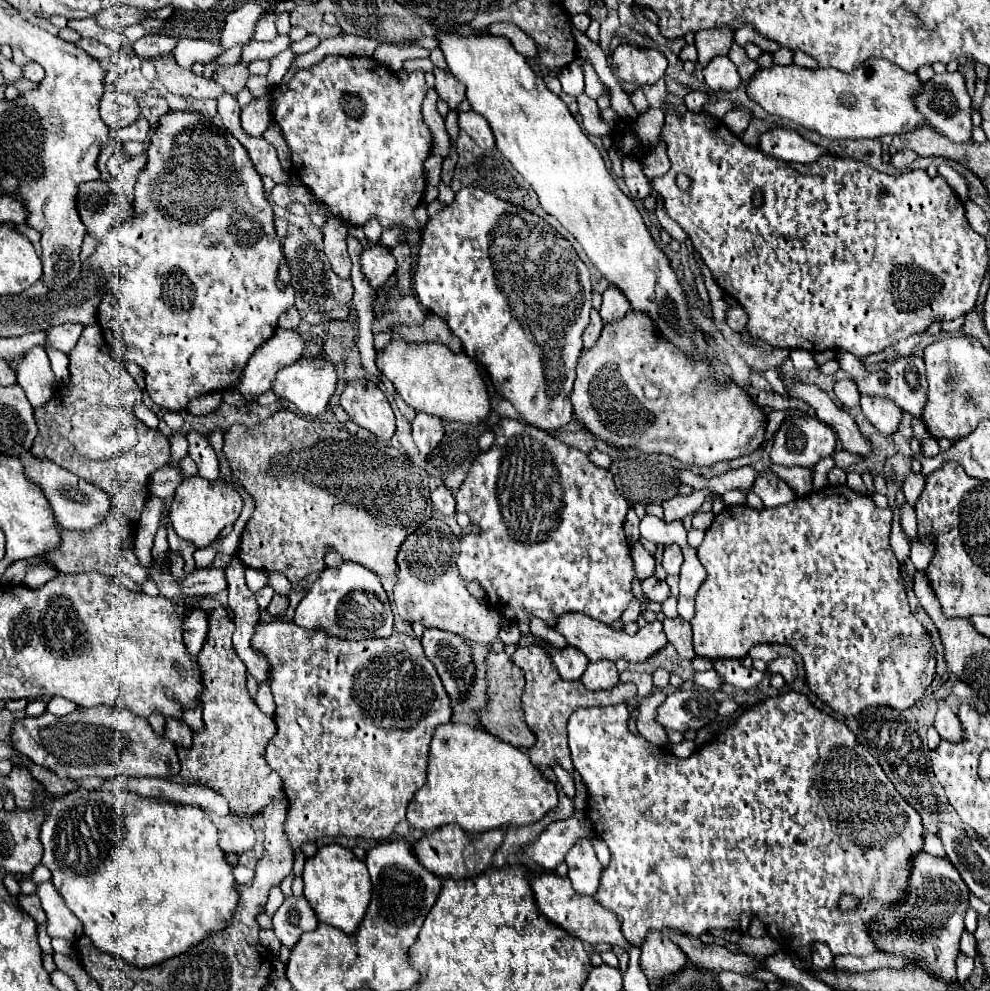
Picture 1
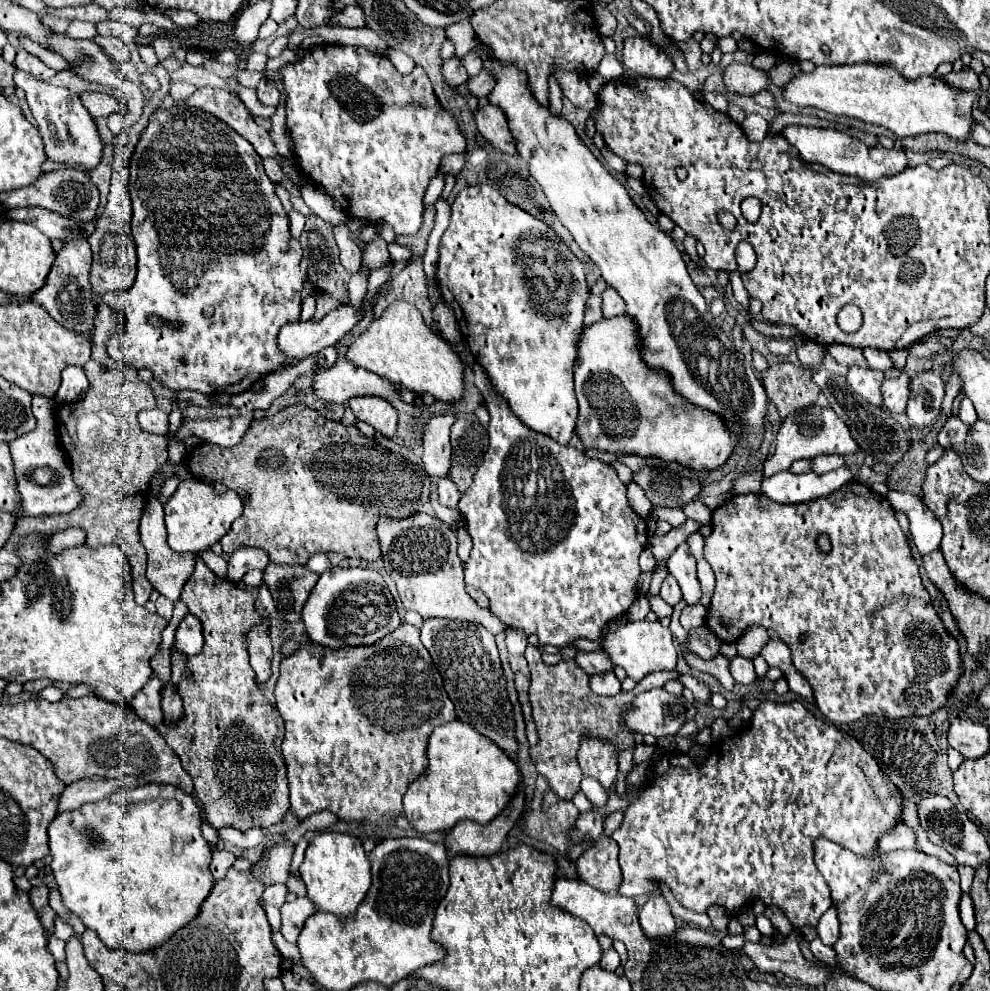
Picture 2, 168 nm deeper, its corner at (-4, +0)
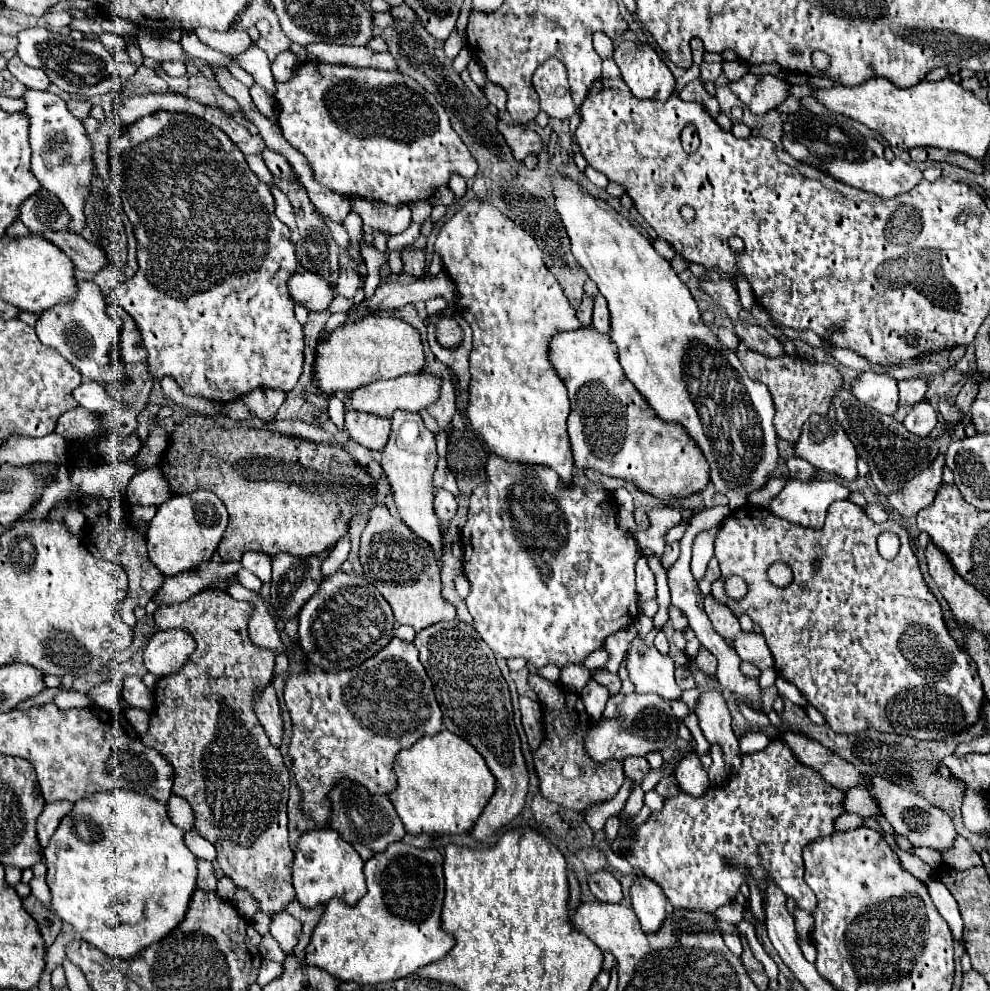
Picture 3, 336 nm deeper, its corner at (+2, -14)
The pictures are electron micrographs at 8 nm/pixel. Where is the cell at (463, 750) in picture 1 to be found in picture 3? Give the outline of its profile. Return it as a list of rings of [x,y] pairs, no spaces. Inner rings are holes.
[[[450,731],[422,737],[414,747],[400,751],[394,771],[398,787],[390,793],[390,801],[410,835],[444,837],[468,833],[494,795],[494,775],[482,755]]]

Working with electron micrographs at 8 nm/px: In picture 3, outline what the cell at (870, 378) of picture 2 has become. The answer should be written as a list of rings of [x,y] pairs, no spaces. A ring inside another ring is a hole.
[[[868,371],[854,377],[848,387],[856,399],[882,415],[894,415],[898,409],[898,387],[896,381],[888,375]]]

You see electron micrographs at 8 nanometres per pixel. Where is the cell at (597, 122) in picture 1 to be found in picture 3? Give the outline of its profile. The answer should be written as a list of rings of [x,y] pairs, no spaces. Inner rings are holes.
[[[548,59],[542,63],[532,77],[532,85],[540,97],[540,109],[550,117],[568,119],[578,113],[568,85],[566,67],[558,59]]]

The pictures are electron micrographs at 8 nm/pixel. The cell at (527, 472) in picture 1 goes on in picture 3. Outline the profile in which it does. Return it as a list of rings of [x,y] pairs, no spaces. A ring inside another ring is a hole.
[[[490,455],[486,465],[486,481],[484,485],[478,485],[470,495],[468,521],[462,527],[462,543],[464,543],[464,575],[470,581],[470,593],[466,597],[468,611],[474,617],[474,627],[480,633],[480,637],[488,643],[488,647],[496,655],[502,655],[504,659],[524,657],[528,663],[532,663],[538,669],[548,663],[560,669],[572,663],[582,663],[586,655],[604,645],[604,639],[608,635],[632,625],[640,615],[636,583],[634,583],[634,565],[642,557],[642,549],[638,547],[636,539],[618,525],[618,507],[602,483],[566,487],[564,481],[550,467],[510,463],[500,455]]]

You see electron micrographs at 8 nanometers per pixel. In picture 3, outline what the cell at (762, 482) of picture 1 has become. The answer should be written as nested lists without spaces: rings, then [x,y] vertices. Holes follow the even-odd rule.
[[[790,479],[786,483],[786,487],[780,491],[780,495],[776,495],[770,501],[768,509],[774,515],[778,515],[780,519],[786,519],[790,523],[820,529],[826,519],[826,509],[830,507],[830,503],[834,503],[838,499],[848,499],[848,495],[850,495],[850,489],[836,481],[794,481],[794,479]]]

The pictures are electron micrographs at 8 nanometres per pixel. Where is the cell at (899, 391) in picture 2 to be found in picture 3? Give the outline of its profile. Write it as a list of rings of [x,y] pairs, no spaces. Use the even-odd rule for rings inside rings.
[[[904,379],[898,381],[898,389],[900,389],[900,401],[898,405],[916,405],[924,399],[926,393],[926,383],[922,379]]]

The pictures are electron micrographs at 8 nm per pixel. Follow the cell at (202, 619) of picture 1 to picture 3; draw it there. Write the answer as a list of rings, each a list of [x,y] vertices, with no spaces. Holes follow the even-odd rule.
[[[182,629],[158,631],[144,651],[144,665],[152,675],[164,679],[166,675],[178,673],[186,665],[194,649],[196,647],[190,633]]]

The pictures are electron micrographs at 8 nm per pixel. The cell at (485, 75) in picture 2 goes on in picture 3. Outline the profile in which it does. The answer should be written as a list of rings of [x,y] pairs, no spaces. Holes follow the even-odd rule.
[[[486,81],[486,85],[482,87],[482,93],[488,99],[488,103],[498,107],[498,111],[506,111],[506,91],[502,91],[502,87]]]

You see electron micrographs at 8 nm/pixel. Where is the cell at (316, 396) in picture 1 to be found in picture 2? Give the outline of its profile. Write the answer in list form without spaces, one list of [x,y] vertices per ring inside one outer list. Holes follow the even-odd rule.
[[[366,313],[368,317],[356,325],[356,329],[352,329],[348,335],[344,335],[344,339],[340,341],[340,347],[338,347],[338,361],[332,369],[320,369],[320,373],[316,375],[314,379],[314,397],[320,399],[320,401],[334,401],[334,403],[346,403],[350,401],[352,397],[364,397],[364,395],[376,395],[376,397],[382,397],[386,401],[390,401],[398,413],[412,413],[412,407],[408,407],[402,399],[400,399],[400,385],[396,383],[390,383],[386,377],[376,377],[376,373],[368,373],[366,369],[360,369],[356,365],[352,365],[346,357],[344,357],[344,351],[346,351],[346,345],[350,343],[352,337],[356,337],[356,333],[364,331],[364,327],[370,325],[372,321],[372,313]]]

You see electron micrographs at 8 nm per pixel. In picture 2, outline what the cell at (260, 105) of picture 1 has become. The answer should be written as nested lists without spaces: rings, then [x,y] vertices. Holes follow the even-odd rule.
[[[264,77],[264,79],[258,83],[256,91],[258,91],[258,99],[260,99],[262,105],[272,105],[272,107],[276,107],[276,105],[280,103],[280,93],[278,93],[278,89],[276,89],[276,85],[274,85],[272,79],[266,79],[266,77]]]

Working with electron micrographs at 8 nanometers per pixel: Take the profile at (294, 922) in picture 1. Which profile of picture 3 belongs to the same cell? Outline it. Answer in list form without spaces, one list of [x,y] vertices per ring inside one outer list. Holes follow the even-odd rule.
[[[286,911],[276,913],[272,919],[272,925],[270,925],[270,935],[278,941],[280,949],[286,955],[290,955],[300,937],[300,921],[294,919],[292,915],[288,915]]]

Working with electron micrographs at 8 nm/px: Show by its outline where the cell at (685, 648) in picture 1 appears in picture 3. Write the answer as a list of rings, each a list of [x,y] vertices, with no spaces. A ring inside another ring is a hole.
[[[700,647],[698,655],[696,655],[696,667],[702,669],[704,673],[708,675],[714,675],[716,673],[716,659],[712,653],[708,653],[704,647]]]

